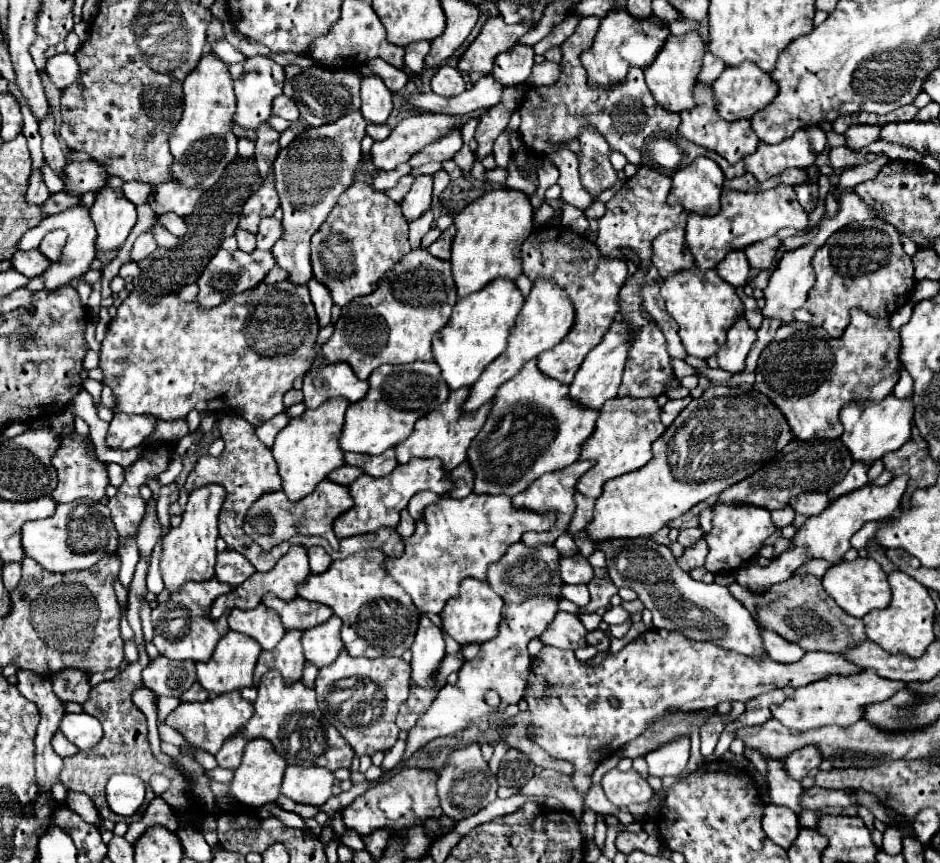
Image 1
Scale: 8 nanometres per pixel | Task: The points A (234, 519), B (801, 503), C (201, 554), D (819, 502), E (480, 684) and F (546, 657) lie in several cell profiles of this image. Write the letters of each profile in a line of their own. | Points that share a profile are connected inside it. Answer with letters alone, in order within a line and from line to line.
A
B D
C
E
F

